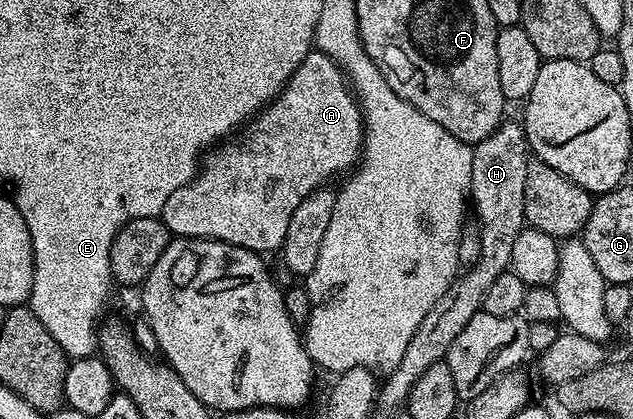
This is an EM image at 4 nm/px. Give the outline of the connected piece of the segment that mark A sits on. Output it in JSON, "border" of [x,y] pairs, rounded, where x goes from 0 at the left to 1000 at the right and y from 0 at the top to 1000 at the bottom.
{"border":[[[498,117],[487,124],[483,138],[471,155],[471,165],[464,165],[460,189],[455,191],[455,198],[442,217],[442,224],[390,296],[390,313],[392,325],[381,341],[354,337],[346,346],[336,348],[321,372],[310,420],[294,442],[275,451],[269,477],[269,506],[272,504],[269,551],[273,563],[300,570],[343,570],[352,580],[376,585],[382,594],[395,594],[406,604],[419,604],[417,599],[441,601],[449,587],[452,544],[458,537],[458,516],[464,511],[464,499],[471,499],[474,482],[487,465],[491,465],[493,458],[504,456],[513,442],[518,442],[518,434],[529,418],[539,415],[537,420],[542,420],[545,413],[555,411],[569,377],[569,365],[575,346],[575,279],[569,270],[569,248],[562,243],[561,224],[543,169],[520,131]]]}

